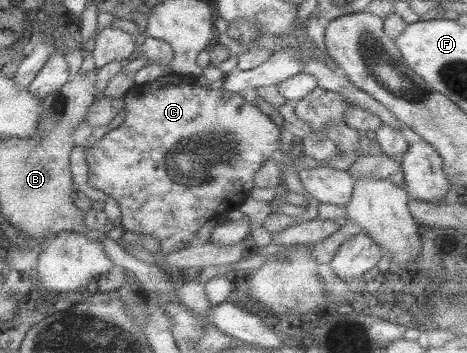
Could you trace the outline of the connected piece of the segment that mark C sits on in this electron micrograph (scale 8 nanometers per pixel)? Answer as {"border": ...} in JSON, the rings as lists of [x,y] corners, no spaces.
{"border":[[[168,76],[160,77],[152,83],[134,84],[122,96],[124,119],[116,128],[111,129],[100,139],[94,143],[94,147],[85,147],[84,160],[86,160],[88,171],[88,184],[103,192],[106,197],[112,197],[119,206],[120,226],[124,231],[134,232],[136,235],[146,234],[158,240],[158,252],[163,256],[169,252],[180,250],[190,245],[192,237],[196,234],[196,230],[202,226],[204,222],[216,219],[219,215],[225,215],[231,210],[238,209],[238,206],[249,196],[249,190],[253,187],[253,176],[260,168],[260,165],[272,157],[272,153],[279,148],[280,144],[280,127],[272,123],[268,116],[264,115],[258,107],[251,105],[245,101],[239,94],[230,94],[220,89],[206,89],[206,86],[199,87],[197,84],[192,85],[186,78],[180,78],[178,84],[174,84],[172,80],[168,82]]]}

